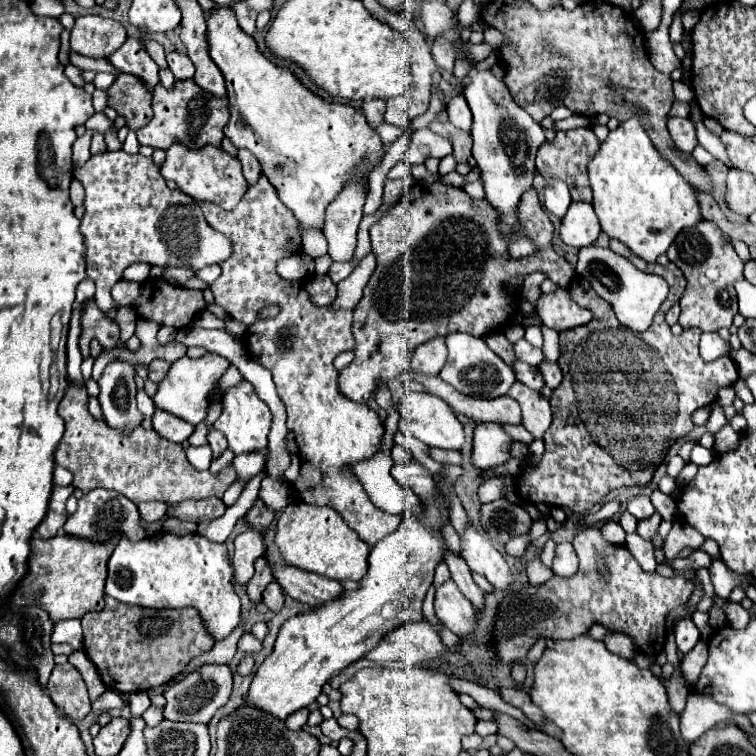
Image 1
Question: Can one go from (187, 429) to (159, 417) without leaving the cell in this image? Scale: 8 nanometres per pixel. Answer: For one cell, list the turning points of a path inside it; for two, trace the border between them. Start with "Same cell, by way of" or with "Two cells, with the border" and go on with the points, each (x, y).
Same cell, by way of (173, 421)

